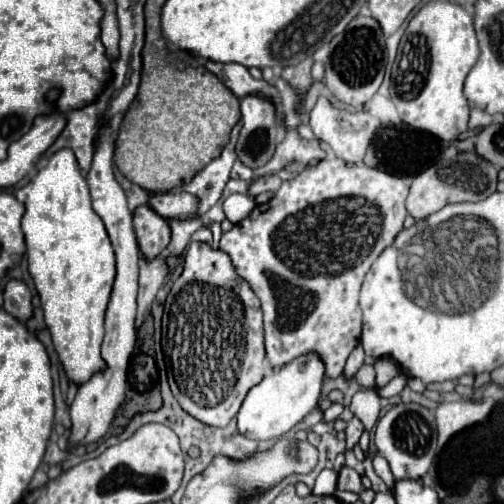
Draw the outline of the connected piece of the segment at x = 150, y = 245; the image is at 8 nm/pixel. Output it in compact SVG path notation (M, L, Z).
M148 206L136 208L136 212L134 212L134 230L138 234L140 250L148 258L156 258L170 242L168 222Z

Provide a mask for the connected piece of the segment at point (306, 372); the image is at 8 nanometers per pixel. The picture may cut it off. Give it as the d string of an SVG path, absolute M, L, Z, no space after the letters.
M306 354L306 358L300 356L294 362L282 366L278 372L274 370L260 384L252 386L250 392L246 394L236 414L238 432L250 440L268 440L286 434L308 412L316 408L322 390L322 378L324 378L324 364L316 354Z

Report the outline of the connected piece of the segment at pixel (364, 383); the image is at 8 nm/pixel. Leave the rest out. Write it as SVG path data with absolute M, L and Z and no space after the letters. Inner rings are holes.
M364 364L358 374L356 374L356 382L362 386L362 388L376 388L376 382L374 382L374 366L368 366Z

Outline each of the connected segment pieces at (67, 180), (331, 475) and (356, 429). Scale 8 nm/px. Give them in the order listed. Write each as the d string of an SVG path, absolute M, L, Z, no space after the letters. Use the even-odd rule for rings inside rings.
M70 148L54 152L30 182L12 190L12 194L26 206L22 232L26 236L28 270L40 294L54 348L70 380L82 384L94 372L106 368L100 358L100 344L116 264L104 222L92 210L86 178Z
M322 470L316 478L312 492L316 496L332 496L336 492L336 482L338 482L338 474L334 470Z
M354 416L354 418L348 422L348 426L346 426L346 448L348 448L348 450L354 448L354 444L358 442L358 438L360 438L362 432L364 432L364 426L362 426L362 422Z

